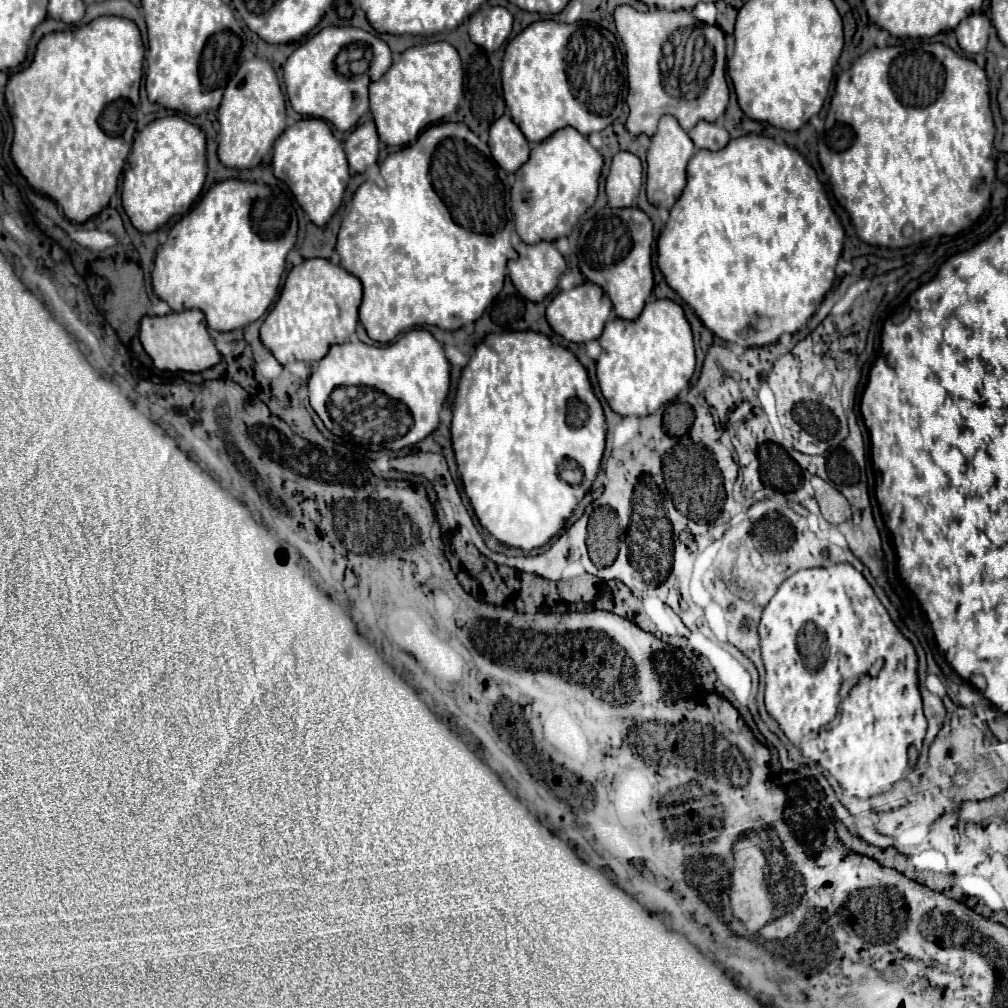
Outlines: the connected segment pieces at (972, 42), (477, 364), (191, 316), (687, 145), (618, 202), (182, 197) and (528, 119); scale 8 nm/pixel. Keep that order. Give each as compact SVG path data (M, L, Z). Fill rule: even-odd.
M973 14L973 16L965 18L955 28L955 36L957 36L957 42L959 42L961 50L967 52L967 54L979 54L979 52L983 52L985 46L987 46L989 28L991 28L991 22L985 16Z
M503 332L503 334L487 334L485 340L477 346L475 354L471 356L469 364L465 366L463 374L461 374L461 380L459 380L459 386L457 386L457 394L455 394L455 402L453 402L453 422L451 422L451 442L453 442L453 450L455 450L455 460L457 460L457 466L459 466L459 474L461 474L461 480L463 480L463 488L465 488L465 494L469 496L469 502L475 510L475 516L479 518L481 526L491 534L495 536L501 544L505 546L511 546L511 548L523 548L523 550L533 550L533 548L539 548L543 544L547 544L553 536L557 536L563 526L565 526L565 520L573 514L575 506L583 500L585 492L591 488L595 476L597 476L597 470L599 470L599 464L601 464L601 458L603 458L603 450L605 450L605 416L603 416L603 408L599 404L599 400L595 398L593 394L593 388L589 384L589 378L587 378L587 372L585 368L581 366L581 362L575 358L573 352L569 352L567 348L559 346L559 344L553 344L545 334L539 334L539 332ZM561 460L575 460L579 464L579 468L583 470L583 480L581 484L573 486L565 480L559 478L557 474L557 464Z
M199 310L171 312L167 316L145 316L141 320L139 340L151 356L155 368L163 372L201 372L221 360L221 354L209 336L205 316Z
M661 116L655 136L651 136L651 146L647 150L647 200L653 206L671 208L677 198L681 196L685 184L687 184L687 162L695 154L693 140L689 134L679 126L679 122L673 116Z
M619 152L613 156L611 174L605 178L605 194L611 208L627 208L635 204L643 182L641 160L631 152Z
M167 116L147 124L133 142L123 174L123 208L131 224L151 234L171 218L185 214L205 184L205 136L181 116Z
M539 20L507 42L501 84L511 118L529 142L543 142L565 126L573 126L583 136L589 136L591 132L601 132L619 116L617 100L625 84L625 64L615 36L595 22L561 24L555 20Z

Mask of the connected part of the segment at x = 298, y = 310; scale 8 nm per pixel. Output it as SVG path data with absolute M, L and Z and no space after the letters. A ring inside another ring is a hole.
M323 258L303 260L289 272L277 304L267 314L261 342L283 366L295 360L319 362L333 344L343 344L355 332L359 304L361 282L353 274Z

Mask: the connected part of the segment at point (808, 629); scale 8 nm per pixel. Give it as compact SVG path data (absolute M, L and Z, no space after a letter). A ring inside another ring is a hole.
M851 564L809 568L789 576L763 610L759 642L767 672L765 708L769 716L803 756L831 772L845 796L879 796L915 766L927 730L919 696L917 656L911 642L891 622L869 582ZM841 676L853 676L849 690L843 688L845 678ZM837 716L839 724L833 724Z

